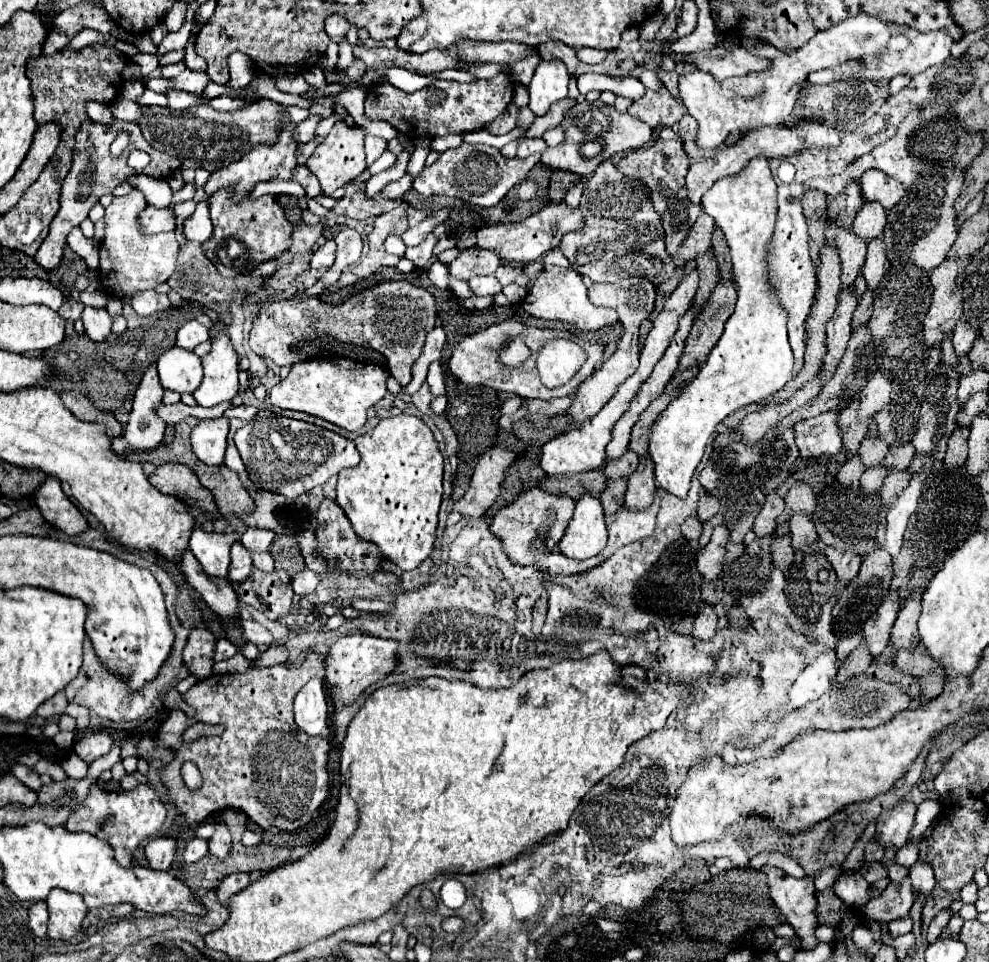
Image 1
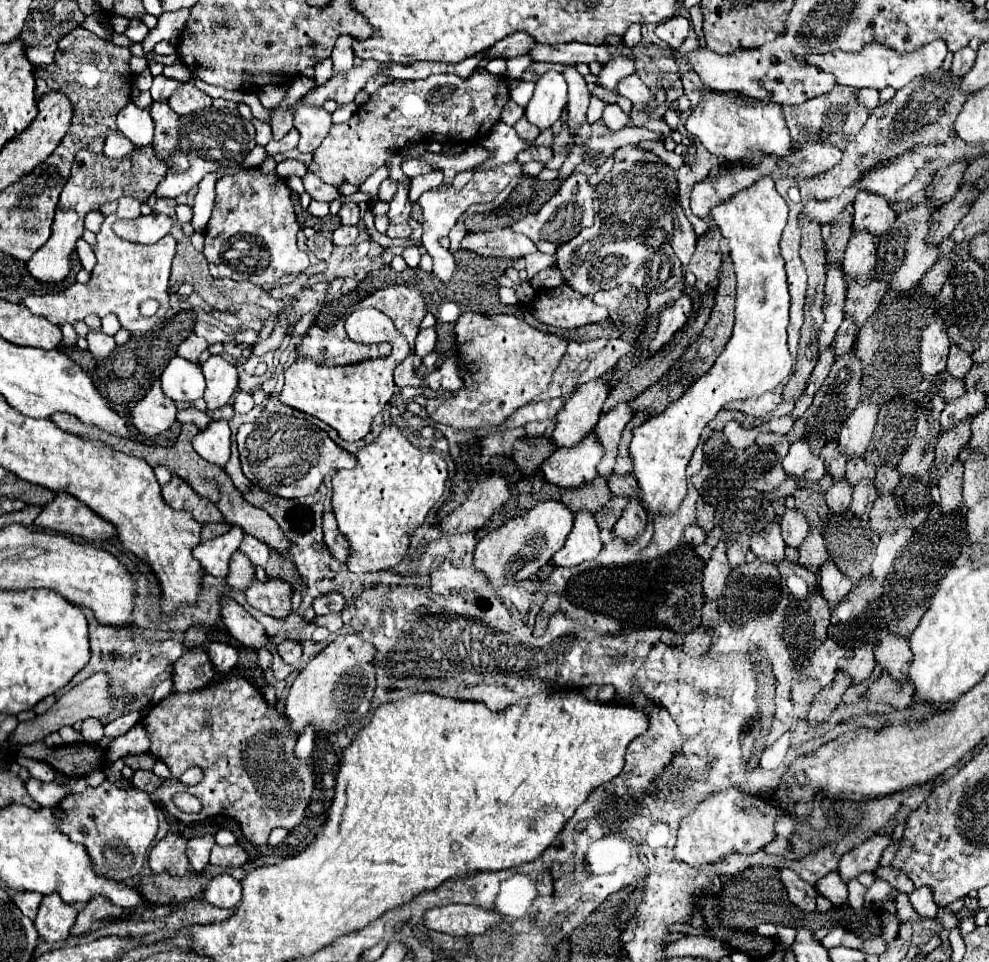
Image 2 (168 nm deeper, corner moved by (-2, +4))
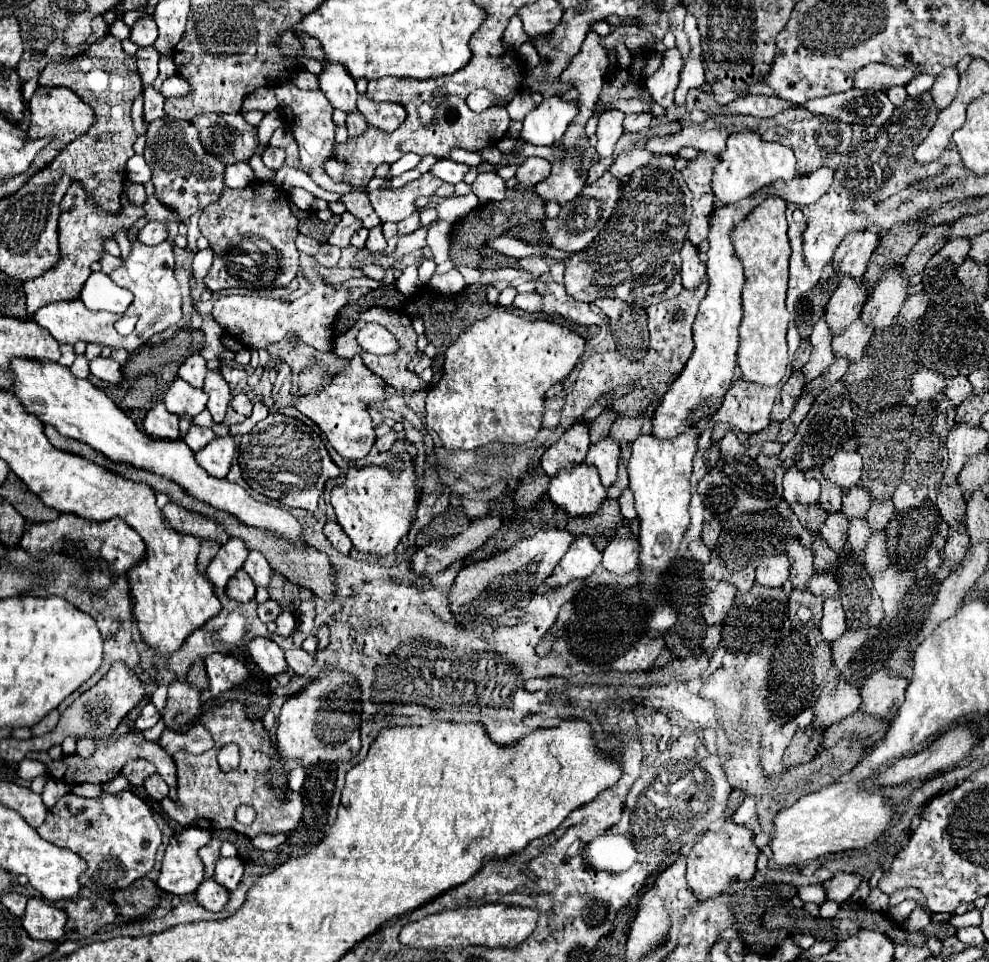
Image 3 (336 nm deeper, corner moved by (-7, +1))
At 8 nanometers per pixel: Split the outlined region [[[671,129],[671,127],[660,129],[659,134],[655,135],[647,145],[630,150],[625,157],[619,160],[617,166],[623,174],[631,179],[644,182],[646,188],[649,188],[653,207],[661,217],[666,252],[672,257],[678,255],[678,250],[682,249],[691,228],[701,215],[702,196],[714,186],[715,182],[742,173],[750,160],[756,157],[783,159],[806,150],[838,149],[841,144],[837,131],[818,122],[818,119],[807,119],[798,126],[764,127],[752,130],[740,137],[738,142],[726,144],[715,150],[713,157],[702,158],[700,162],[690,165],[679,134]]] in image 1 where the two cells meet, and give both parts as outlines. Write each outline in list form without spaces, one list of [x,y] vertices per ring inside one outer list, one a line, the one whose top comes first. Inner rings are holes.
[[[807,119],[806,122],[798,124],[798,126],[764,127],[752,130],[752,132],[740,137],[738,142],[726,144],[724,147],[715,150],[713,157],[702,158],[700,162],[690,165],[686,174],[687,198],[693,204],[700,204],[703,194],[714,186],[715,182],[722,178],[735,177],[736,174],[742,173],[743,169],[753,158],[783,159],[789,158],[789,156],[794,154],[803,153],[806,150],[838,149],[840,144],[841,138],[837,131],[818,122],[818,119]]]
[[[663,127],[659,134],[655,135],[647,145],[640,146],[636,150],[630,150],[625,157],[617,163],[618,170],[628,175],[631,179],[637,179],[646,184],[655,211],[661,217],[664,229],[664,241],[666,252],[669,256],[678,255],[678,250],[686,242],[690,230],[696,224],[702,212],[700,204],[693,204],[687,198],[686,174],[690,167],[689,157],[681,143],[679,134],[673,132],[671,127]]]

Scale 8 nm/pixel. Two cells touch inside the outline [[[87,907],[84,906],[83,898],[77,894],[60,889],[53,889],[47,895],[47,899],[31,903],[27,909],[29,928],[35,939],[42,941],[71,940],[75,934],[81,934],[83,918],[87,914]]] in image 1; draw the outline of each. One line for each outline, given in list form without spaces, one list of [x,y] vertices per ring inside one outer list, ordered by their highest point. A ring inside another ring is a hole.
[[[53,889],[44,901],[48,910],[47,941],[50,941],[50,938],[51,940],[71,940],[75,934],[81,934],[81,924],[88,911],[82,897],[64,890]]]
[[[40,900],[31,903],[31,906],[27,909],[27,916],[32,935],[39,941],[39,938],[42,938],[42,941],[45,941],[48,927],[48,910],[46,902]]]

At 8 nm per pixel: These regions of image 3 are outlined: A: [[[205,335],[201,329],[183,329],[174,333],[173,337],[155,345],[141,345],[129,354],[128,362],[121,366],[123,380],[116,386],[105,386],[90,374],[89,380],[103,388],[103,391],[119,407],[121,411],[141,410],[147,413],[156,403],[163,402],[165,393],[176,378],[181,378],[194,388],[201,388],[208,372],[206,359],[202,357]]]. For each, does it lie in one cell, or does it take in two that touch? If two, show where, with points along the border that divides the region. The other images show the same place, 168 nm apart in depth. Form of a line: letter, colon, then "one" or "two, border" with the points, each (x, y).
A: two, border (200, 353), (191, 353), (179, 365), (177, 370), (178, 377)

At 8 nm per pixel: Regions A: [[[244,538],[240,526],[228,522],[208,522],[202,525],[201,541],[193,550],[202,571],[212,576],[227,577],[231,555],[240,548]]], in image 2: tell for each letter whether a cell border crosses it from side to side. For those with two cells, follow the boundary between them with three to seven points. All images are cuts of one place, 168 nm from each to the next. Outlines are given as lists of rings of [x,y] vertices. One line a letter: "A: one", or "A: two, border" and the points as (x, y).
A: two, border (232, 525), (226, 532), (201, 541)

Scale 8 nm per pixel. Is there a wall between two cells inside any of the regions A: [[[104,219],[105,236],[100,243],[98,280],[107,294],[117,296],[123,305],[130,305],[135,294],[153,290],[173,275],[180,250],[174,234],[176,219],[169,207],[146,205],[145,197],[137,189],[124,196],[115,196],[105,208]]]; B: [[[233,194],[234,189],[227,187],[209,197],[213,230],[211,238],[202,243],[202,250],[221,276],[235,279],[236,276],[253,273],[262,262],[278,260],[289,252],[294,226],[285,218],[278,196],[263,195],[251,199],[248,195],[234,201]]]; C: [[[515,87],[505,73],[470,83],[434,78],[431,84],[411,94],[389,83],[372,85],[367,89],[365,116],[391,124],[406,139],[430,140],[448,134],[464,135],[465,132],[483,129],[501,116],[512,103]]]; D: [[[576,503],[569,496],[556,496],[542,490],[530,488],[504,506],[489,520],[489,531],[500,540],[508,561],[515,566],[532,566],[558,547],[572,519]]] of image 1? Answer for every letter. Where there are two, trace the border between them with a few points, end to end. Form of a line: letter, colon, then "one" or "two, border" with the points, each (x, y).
A: two, border (146, 205), (136, 218), (139, 229), (143, 233), (154, 234), (173, 231)
B: one
C: one
D: one

